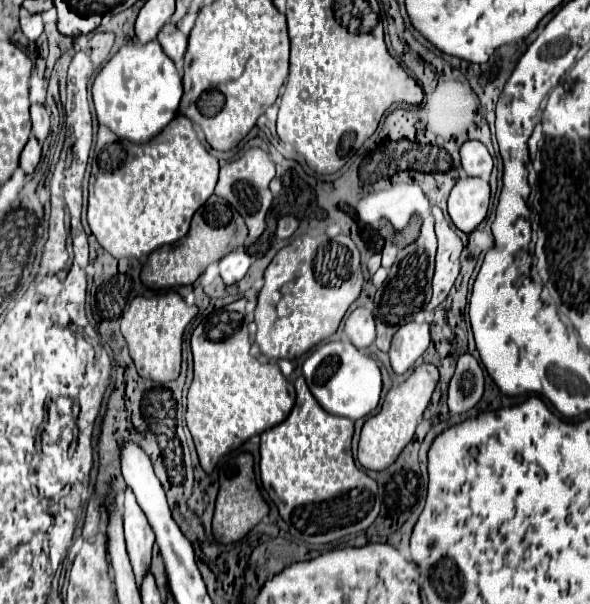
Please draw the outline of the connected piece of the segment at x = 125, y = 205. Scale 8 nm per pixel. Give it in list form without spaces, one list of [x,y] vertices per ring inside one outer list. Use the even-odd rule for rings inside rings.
[[[177,114],[159,134],[143,144],[135,144],[127,138],[119,138],[107,126],[99,126],[97,144],[93,150],[93,170],[89,178],[89,210],[87,222],[97,242],[113,258],[141,258],[155,248],[173,244],[189,230],[193,214],[213,194],[219,174],[219,162],[197,140],[189,118]]]

